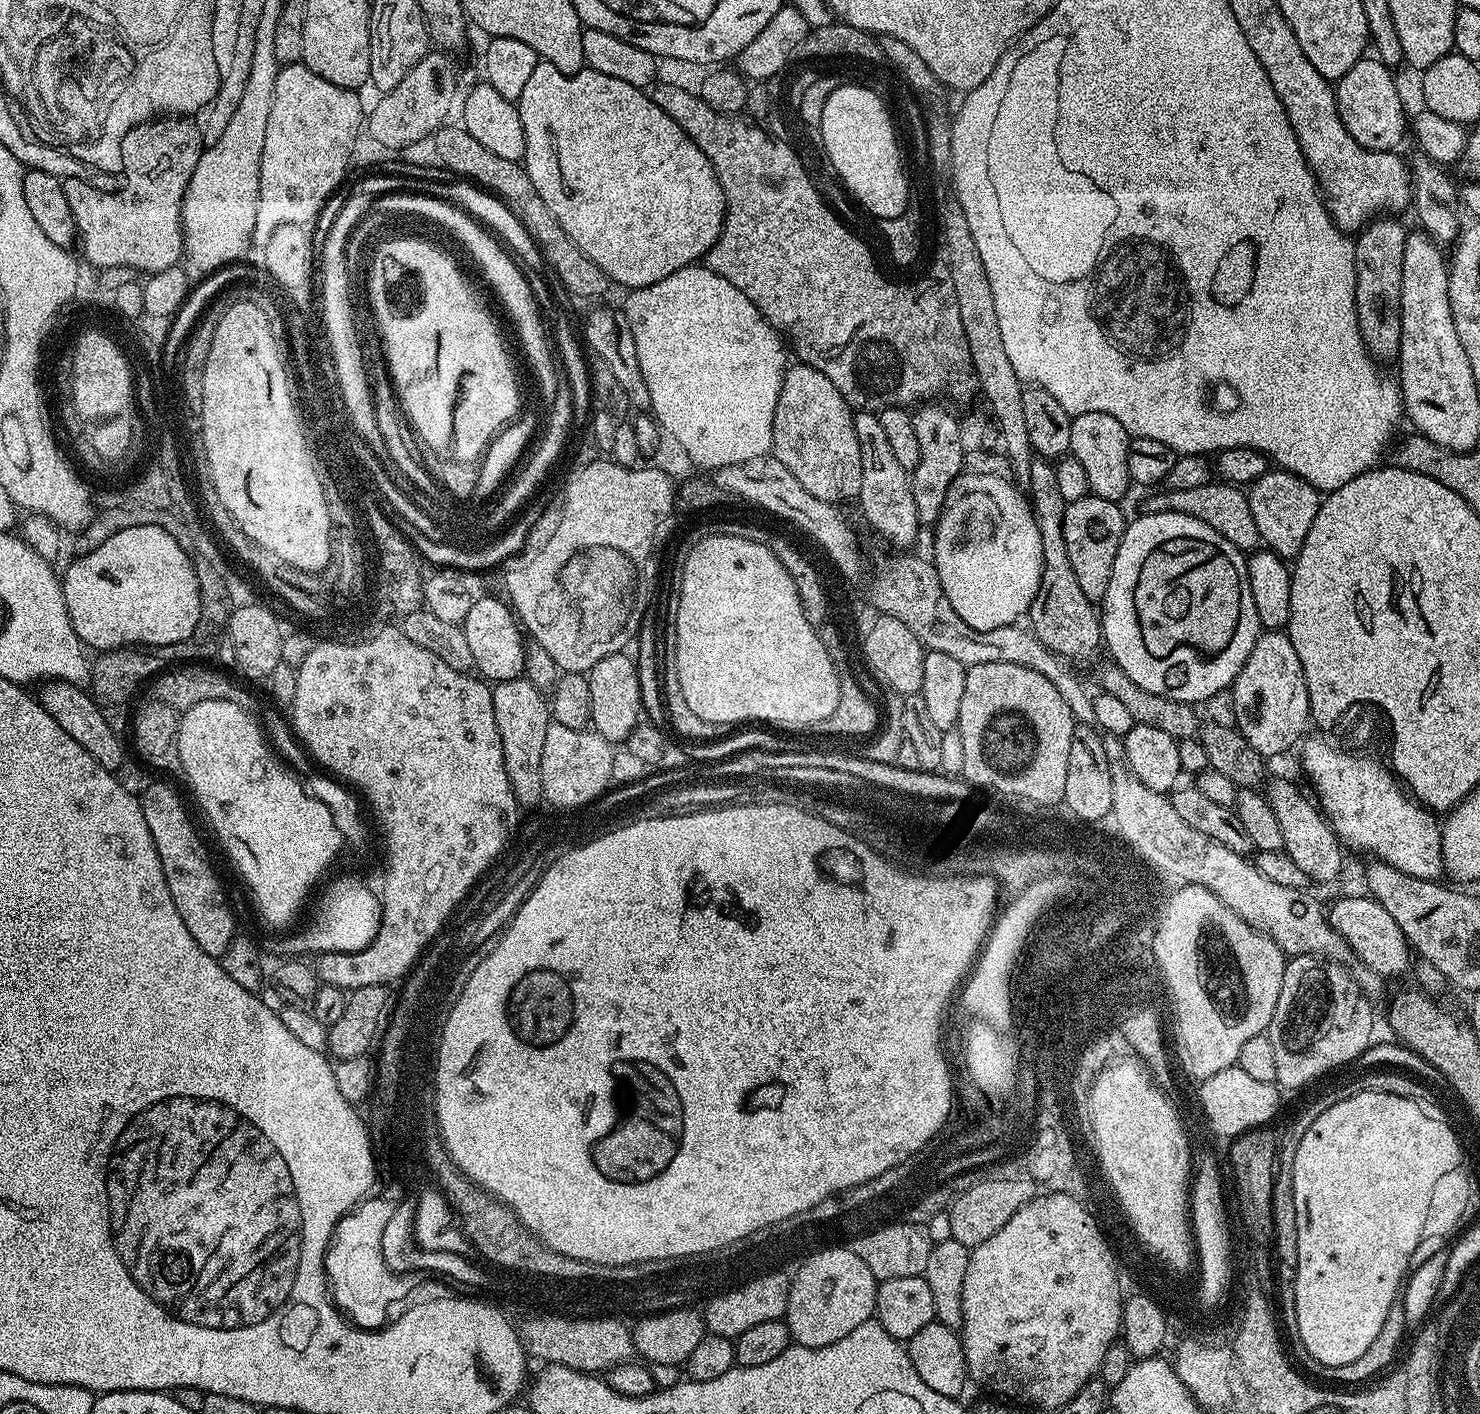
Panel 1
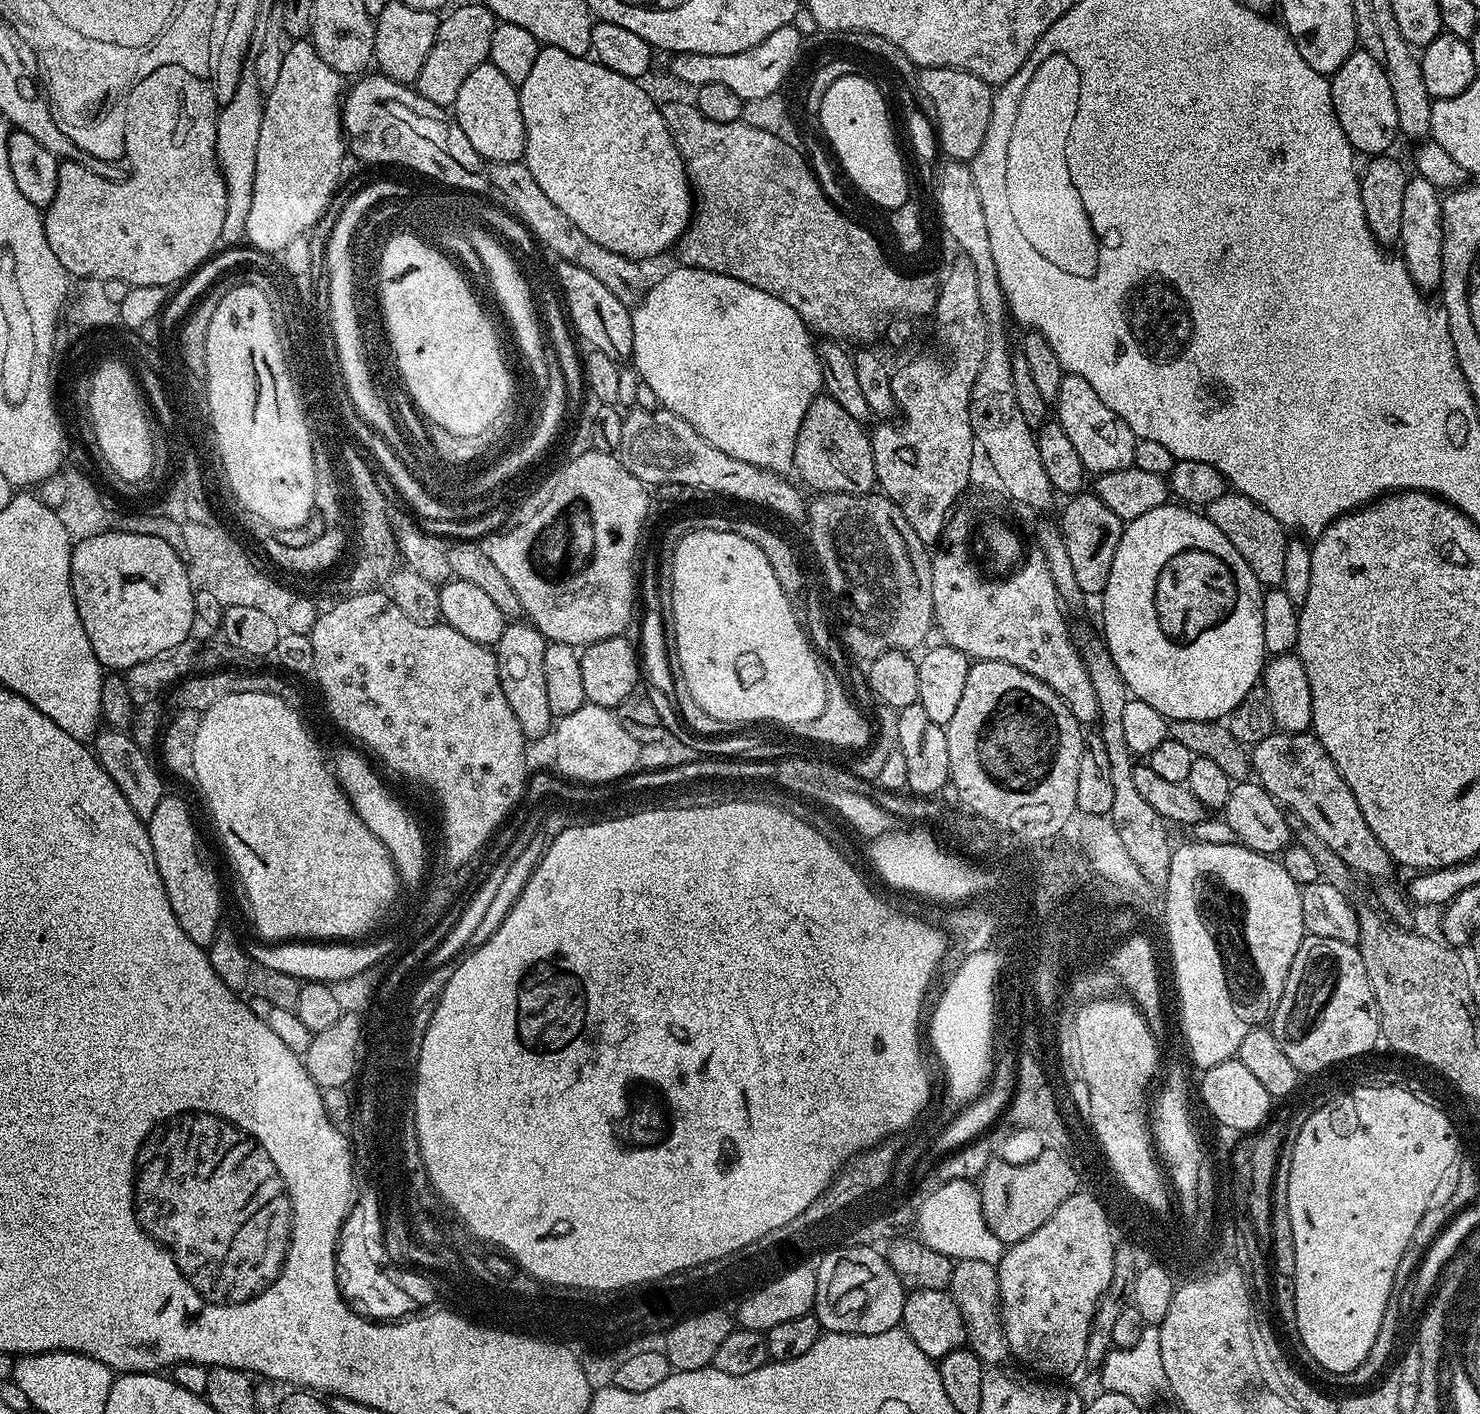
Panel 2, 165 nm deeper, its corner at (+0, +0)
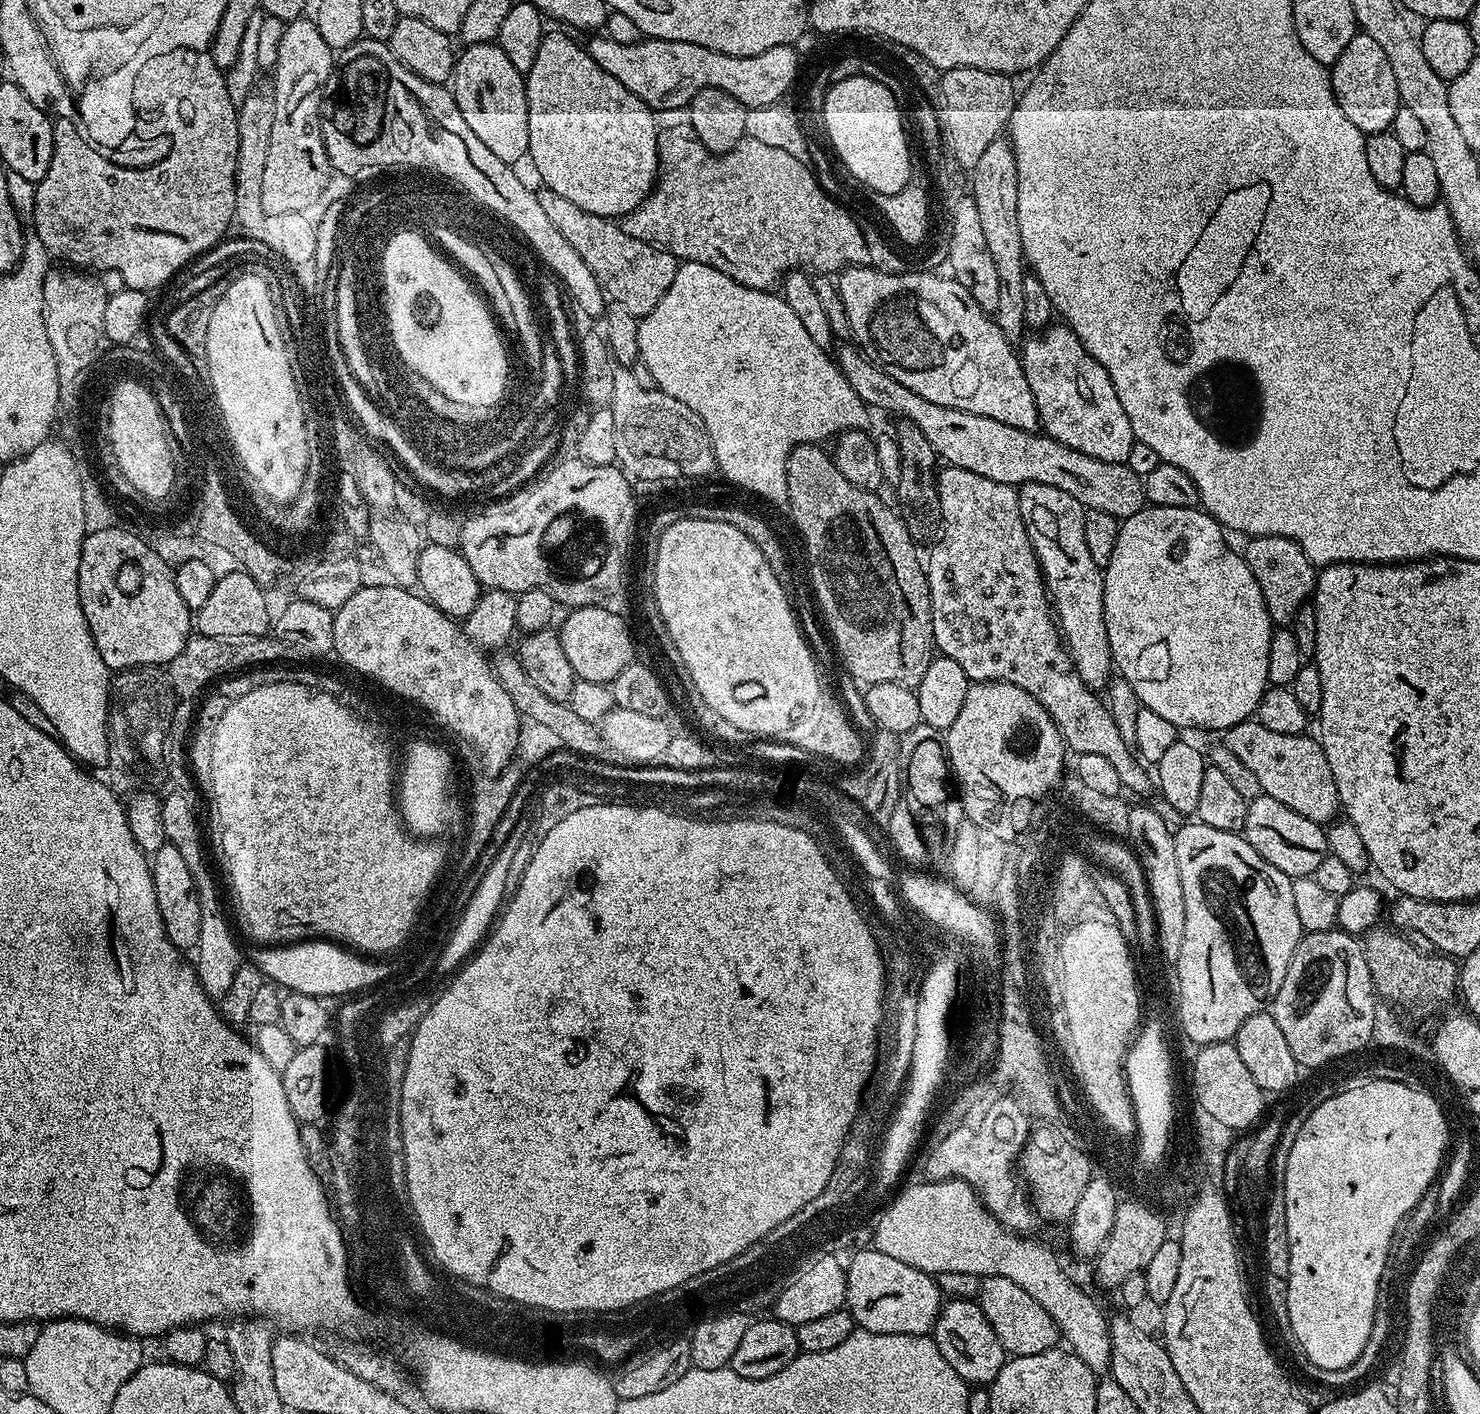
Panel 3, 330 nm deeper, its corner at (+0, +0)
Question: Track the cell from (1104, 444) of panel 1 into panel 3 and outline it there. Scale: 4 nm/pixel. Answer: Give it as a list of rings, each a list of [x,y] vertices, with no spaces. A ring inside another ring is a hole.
[[[1063,322],[1053,323],[1029,335],[1022,347],[1024,373],[1038,406],[1040,428],[1058,442],[1090,454],[1090,458],[1119,464],[1128,461],[1134,446],[1130,418],[1118,402],[1110,374],[1084,349],[1072,329]]]

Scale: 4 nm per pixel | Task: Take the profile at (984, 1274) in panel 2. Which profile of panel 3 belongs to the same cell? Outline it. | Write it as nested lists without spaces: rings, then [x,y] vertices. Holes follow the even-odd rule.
[[[983,1277],[980,1281],[978,1303],[982,1314],[986,1314],[986,1322],[990,1322],[998,1342],[1002,1342],[1009,1357],[1049,1352],[1051,1348],[1057,1347],[1061,1339],[1060,1330],[1049,1312],[1034,1298],[1030,1298],[1030,1294],[1022,1290],[1022,1286],[1010,1282],[1010,1278]]]

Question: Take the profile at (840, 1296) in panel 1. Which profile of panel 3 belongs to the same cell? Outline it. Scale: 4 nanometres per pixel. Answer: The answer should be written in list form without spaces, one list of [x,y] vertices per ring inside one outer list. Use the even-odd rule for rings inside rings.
[[[870,1249],[866,1258],[859,1259],[853,1272],[848,1275],[848,1304],[846,1310],[851,1314],[855,1327],[874,1334],[914,1334],[923,1336],[931,1333],[942,1307],[942,1293],[935,1279],[929,1273],[918,1270],[914,1266],[906,1266],[906,1262],[898,1262],[898,1258],[890,1258],[890,1254],[882,1254],[878,1249]]]

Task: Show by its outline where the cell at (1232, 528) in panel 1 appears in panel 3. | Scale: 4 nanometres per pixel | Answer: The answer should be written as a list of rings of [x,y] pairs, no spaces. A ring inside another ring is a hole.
[[[1254,536],[1247,543],[1242,548],[1242,555],[1250,566],[1250,574],[1254,574],[1254,582],[1258,582],[1258,590],[1262,590],[1269,618],[1276,626],[1291,625],[1294,614],[1298,614],[1300,607],[1313,599],[1317,565],[1306,558],[1302,546],[1289,536]]]

